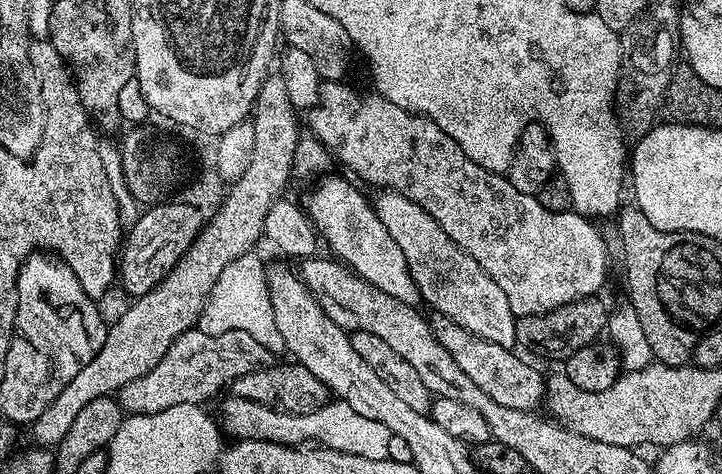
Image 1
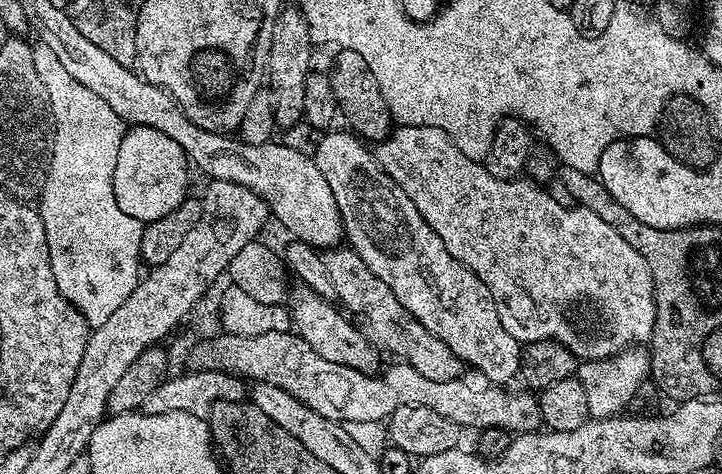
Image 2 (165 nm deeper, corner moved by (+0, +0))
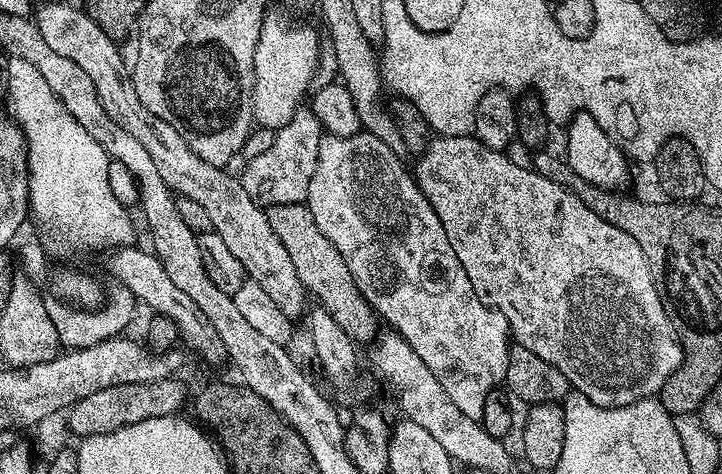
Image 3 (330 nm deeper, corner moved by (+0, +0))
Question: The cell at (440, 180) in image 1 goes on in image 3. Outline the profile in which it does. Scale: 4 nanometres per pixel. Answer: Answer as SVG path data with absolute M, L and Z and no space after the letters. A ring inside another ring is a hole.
M472 134L437 135L429 139L427 148L415 161L417 162L416 168L414 167L416 185L430 202L434 214L438 214L446 230L446 238L450 238L450 246L454 246L454 254L458 254L458 262L462 262L462 270L466 270L466 278L470 278L470 286L474 286L474 294L478 294L478 298L482 298L484 304L496 308L502 314L502 318L506 318L511 339L517 345L530 350L531 354L536 354L551 366L556 366L575 391L590 398L590 402L594 402L600 408L630 406L639 400L655 397L666 386L668 379L680 369L685 355L684 347L680 345L680 339L676 336L668 311L664 308L662 298L656 289L646 254L642 254L642 246L638 246L638 242L634 242L634 238L618 226L598 218L598 214L594 214L590 206L583 204L567 188L550 182L548 178L542 178L542 174L538 174L531 167L523 168L522 165L515 164L510 157L504 155L508 154L495 148L487 148Z

